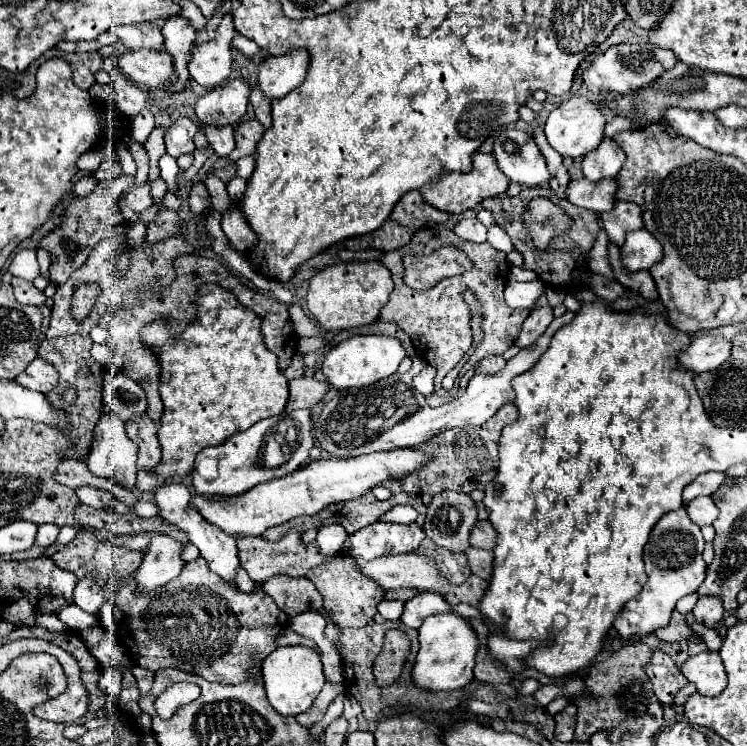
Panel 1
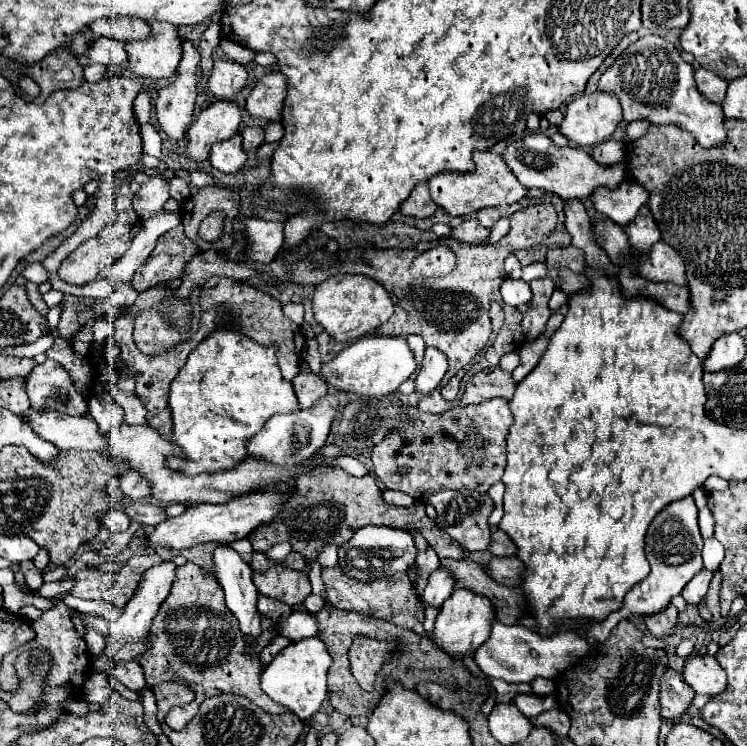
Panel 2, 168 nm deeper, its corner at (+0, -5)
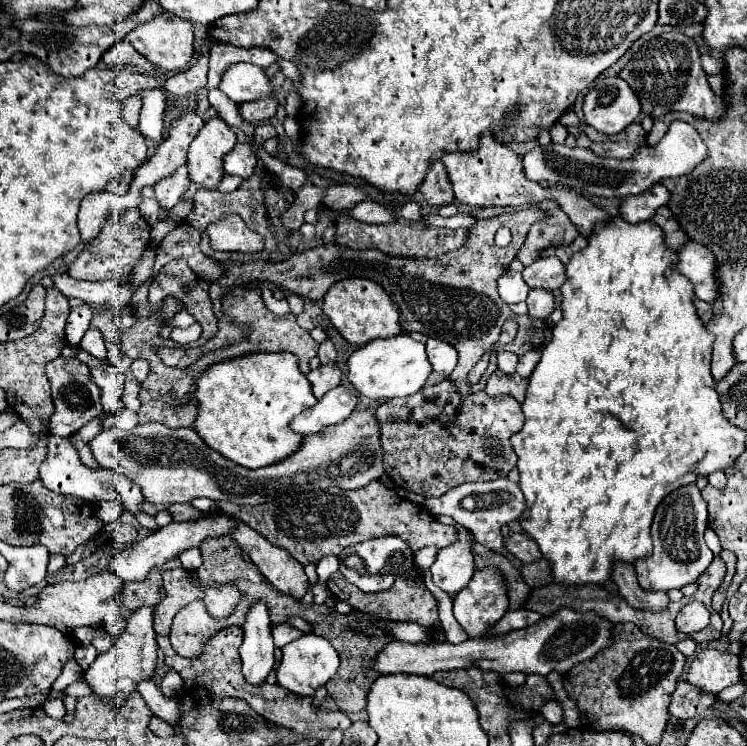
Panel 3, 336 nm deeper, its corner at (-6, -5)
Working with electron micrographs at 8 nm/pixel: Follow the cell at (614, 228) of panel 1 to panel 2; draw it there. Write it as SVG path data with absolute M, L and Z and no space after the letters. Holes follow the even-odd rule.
M646 205L640 207L638 215L624 227L628 239L630 239L630 247L638 253L646 253L650 251L650 247L660 239L660 231L652 219L652 213Z

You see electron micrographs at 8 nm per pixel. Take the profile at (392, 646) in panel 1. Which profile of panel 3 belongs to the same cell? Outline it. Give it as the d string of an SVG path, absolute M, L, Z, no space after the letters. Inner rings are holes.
M410 569L408 573L396 577L394 585L390 589L386 589L386 591L380 591L380 593L364 593L356 585L348 583L344 579L344 575L340 575L340 571L336 571L328 579L328 589L336 599L348 601L356 611L362 611L362 613L368 613L368 615L374 615L374 617L382 617L382 619L390 619L390 621L412 621L412 623L420 623L420 625L424 625L428 629L440 625L438 601L430 593L430 589L424 585L422 573L418 569Z

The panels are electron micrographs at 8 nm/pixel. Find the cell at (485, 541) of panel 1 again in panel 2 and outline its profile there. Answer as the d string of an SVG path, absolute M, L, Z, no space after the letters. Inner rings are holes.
M498 529L496 533L492 533L488 551L490 551L492 555L496 555L496 557L512 557L512 555L516 553L516 547L514 547L514 543L510 541L510 537L508 537L504 531Z

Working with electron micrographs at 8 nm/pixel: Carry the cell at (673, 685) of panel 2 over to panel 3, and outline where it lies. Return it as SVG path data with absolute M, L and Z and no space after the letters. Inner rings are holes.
M678 681L676 691L672 693L672 703L670 703L670 715L676 719L690 719L698 717L704 711L708 711L716 703L714 695L704 695L704 691L692 687L688 681Z

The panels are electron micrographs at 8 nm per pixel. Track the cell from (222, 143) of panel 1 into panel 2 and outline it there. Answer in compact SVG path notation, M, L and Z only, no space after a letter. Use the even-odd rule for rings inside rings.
M236 133L226 141L214 143L210 151L210 163L214 169L222 173L236 173L246 161L246 153L242 151L242 137Z

